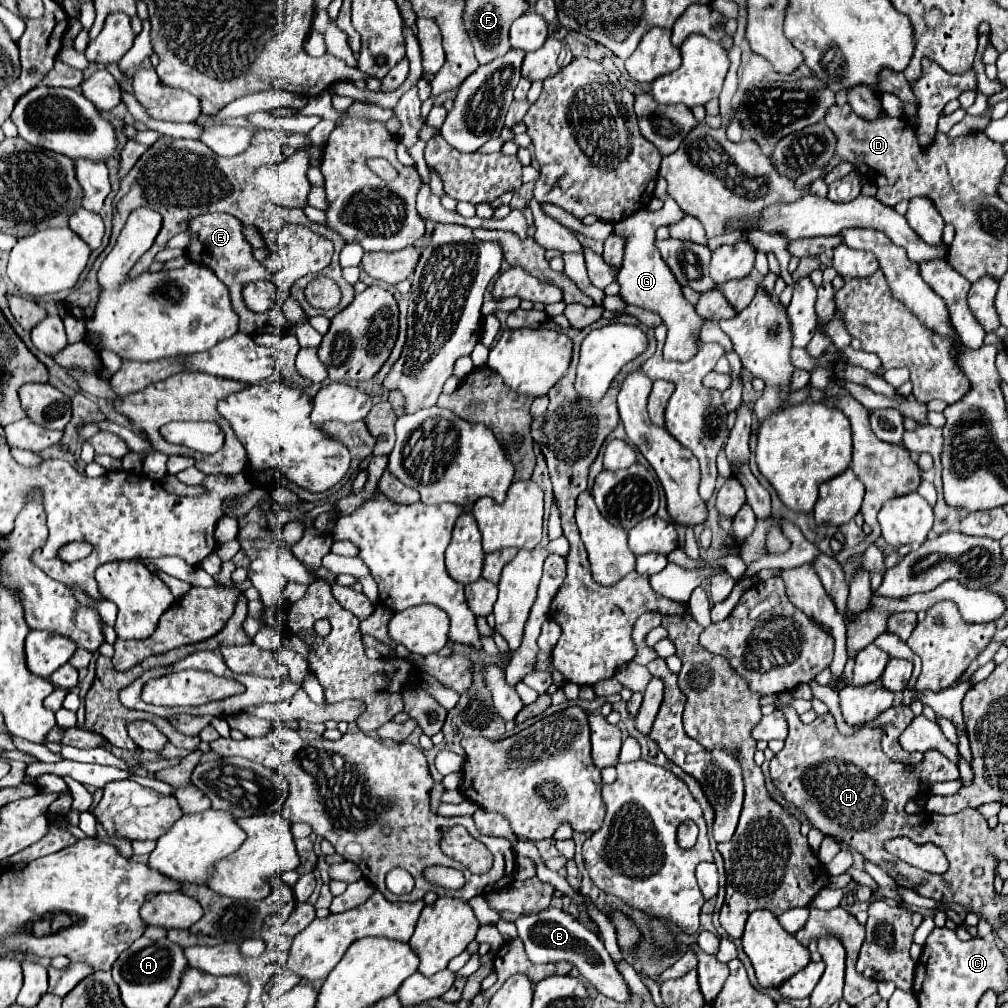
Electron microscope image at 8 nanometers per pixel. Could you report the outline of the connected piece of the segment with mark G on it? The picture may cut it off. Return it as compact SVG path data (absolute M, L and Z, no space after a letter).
M673 197L665 199L663 209L659 211L649 211L649 209L639 209L637 213L629 215L625 221L615 223L613 233L625 239L625 251L623 251L623 271L617 275L619 283L619 295L627 305L637 305L649 311L655 311L661 315L663 323L669 327L667 341L663 347L663 357L667 361L689 361L697 353L697 339L699 339L699 329L703 325L703 319L695 313L693 305L685 301L681 293L681 285L673 277L669 267L663 267L659 249L655 247L655 231L659 227L669 227L677 221L681 221L683 211L681 207L673 201Z

